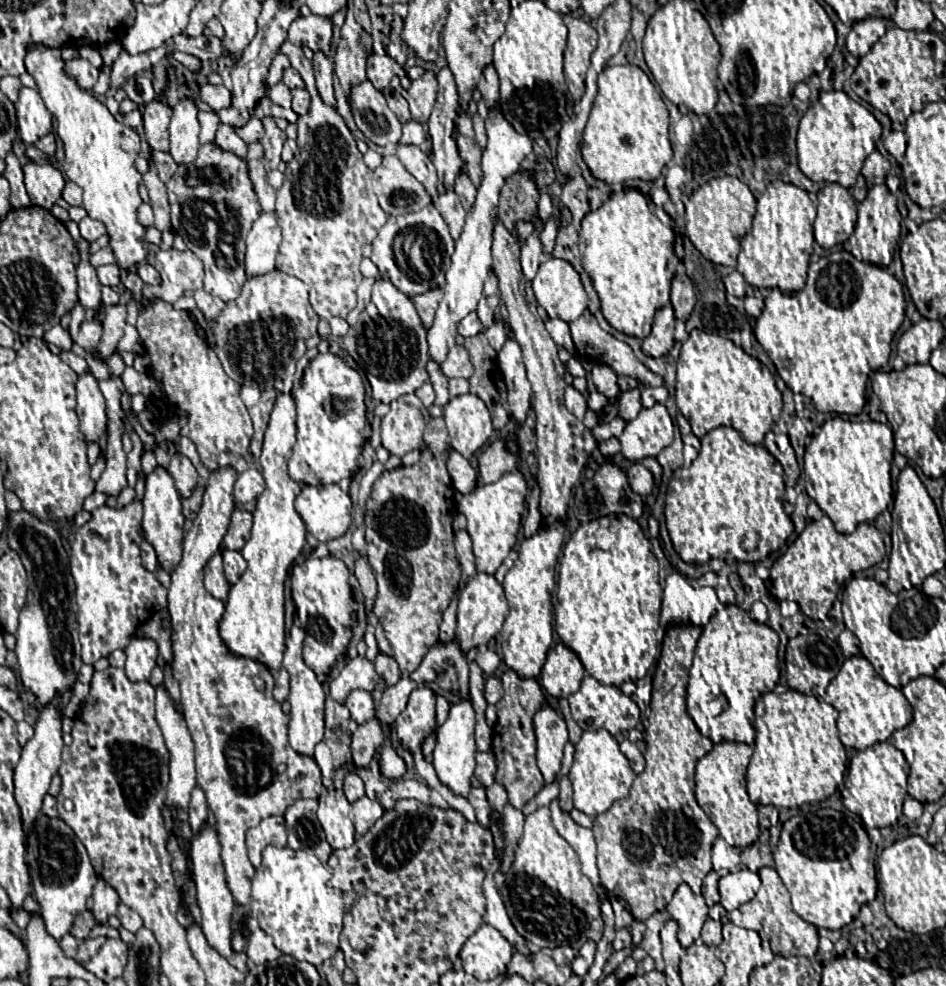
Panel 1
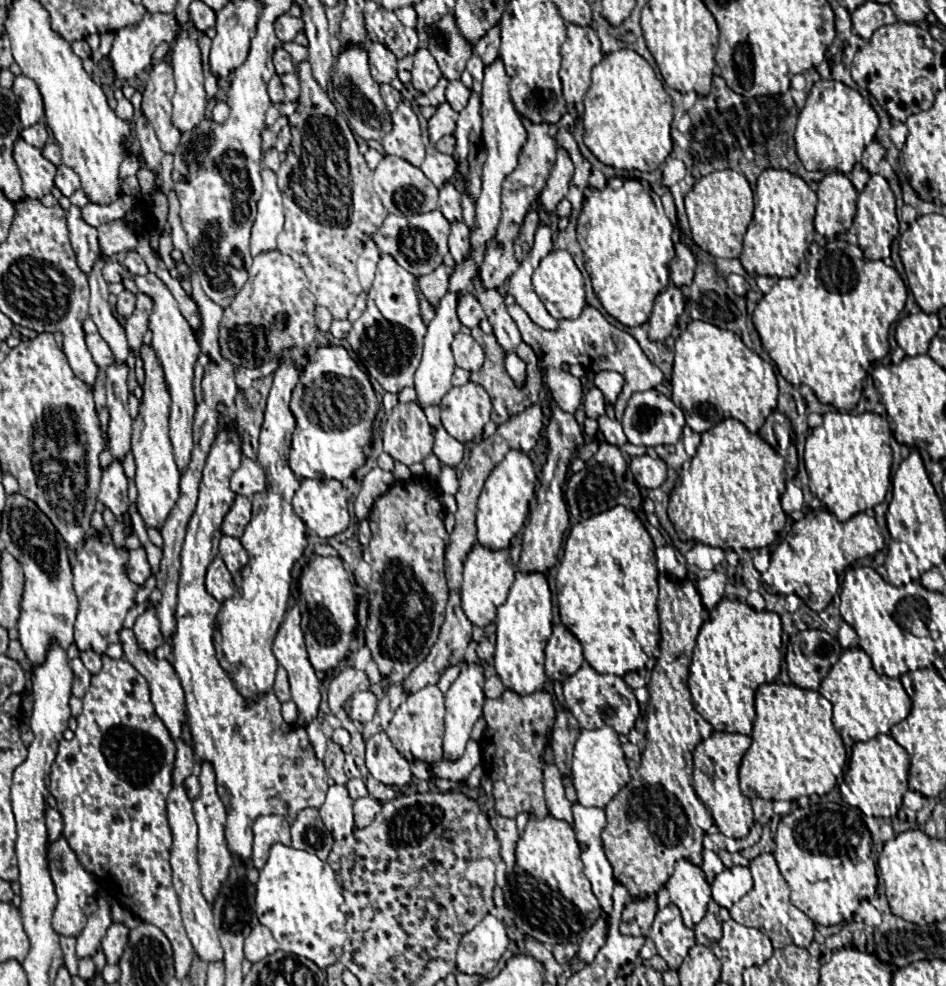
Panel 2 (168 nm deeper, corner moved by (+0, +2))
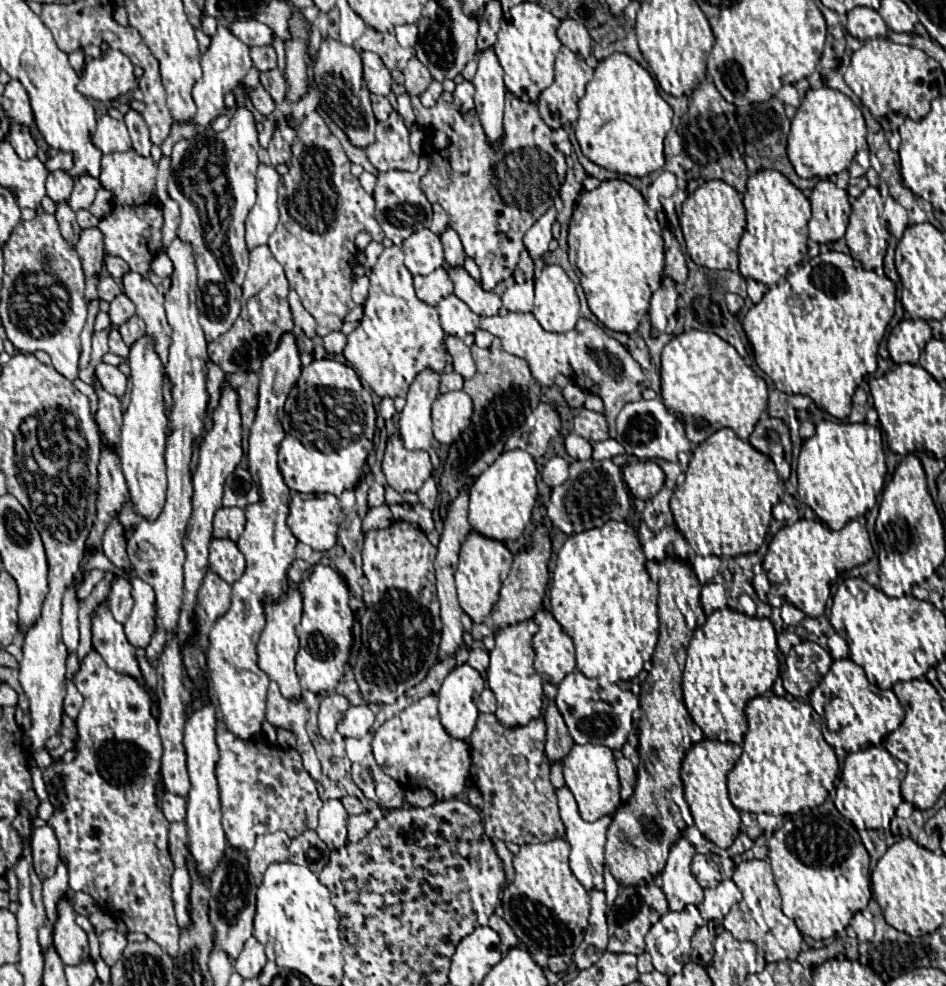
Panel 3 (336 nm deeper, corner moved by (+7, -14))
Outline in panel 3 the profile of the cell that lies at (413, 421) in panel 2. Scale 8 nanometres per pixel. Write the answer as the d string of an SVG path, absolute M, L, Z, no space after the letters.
M399 434L389 436L383 458L383 474L391 488L395 488L399 494L407 490L417 492L431 472L433 468L427 452L407 450Z

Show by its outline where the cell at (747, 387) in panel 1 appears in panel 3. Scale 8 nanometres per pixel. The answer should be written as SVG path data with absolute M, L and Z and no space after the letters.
M691 330L673 336L661 354L661 396L669 412L677 414L685 426L685 434L693 444L701 444L713 432L721 428L731 428L741 440L747 440L753 432L761 412L767 408L767 388L763 378L759 378L737 354L737 350L711 332Z

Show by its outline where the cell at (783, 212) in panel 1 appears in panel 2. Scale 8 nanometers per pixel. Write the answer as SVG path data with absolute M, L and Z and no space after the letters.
M768 168L758 176L754 190L754 218L744 234L744 250L740 262L752 276L788 278L796 274L798 262L814 240L814 190L788 170Z

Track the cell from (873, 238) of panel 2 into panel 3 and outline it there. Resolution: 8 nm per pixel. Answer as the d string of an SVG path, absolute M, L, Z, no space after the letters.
M869 186L865 188L865 192L855 198L851 202L851 216L849 216L849 226L845 233L845 242L849 247L851 256L855 260L859 260L863 264L865 270L879 270L883 268L883 256L887 250L887 238L889 238L889 230L887 230L887 222L881 216L881 204L875 200L881 198L879 190Z

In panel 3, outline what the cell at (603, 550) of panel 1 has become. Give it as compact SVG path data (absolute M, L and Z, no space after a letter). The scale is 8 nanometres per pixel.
M609 520L607 524L603 524L601 528L593 528L593 530L585 530L581 534L573 534L565 544L563 548L559 550L557 554L557 566L555 566L555 572L552 573L551 588L550 588L550 610L553 612L553 618L563 626L563 630L571 636L573 644L575 644L575 650L577 650L577 670L583 672L587 678L607 678L609 682L623 682L623 680L633 680L645 664L645 660L649 660L655 651L657 645L657 626L659 626L659 620L657 620L657 586L651 582L649 574L647 574L647 568L645 568L647 560L645 560L645 554L643 554L643 548L641 548L641 542L635 534L635 530L625 524L625 522L615 522L615 520Z

